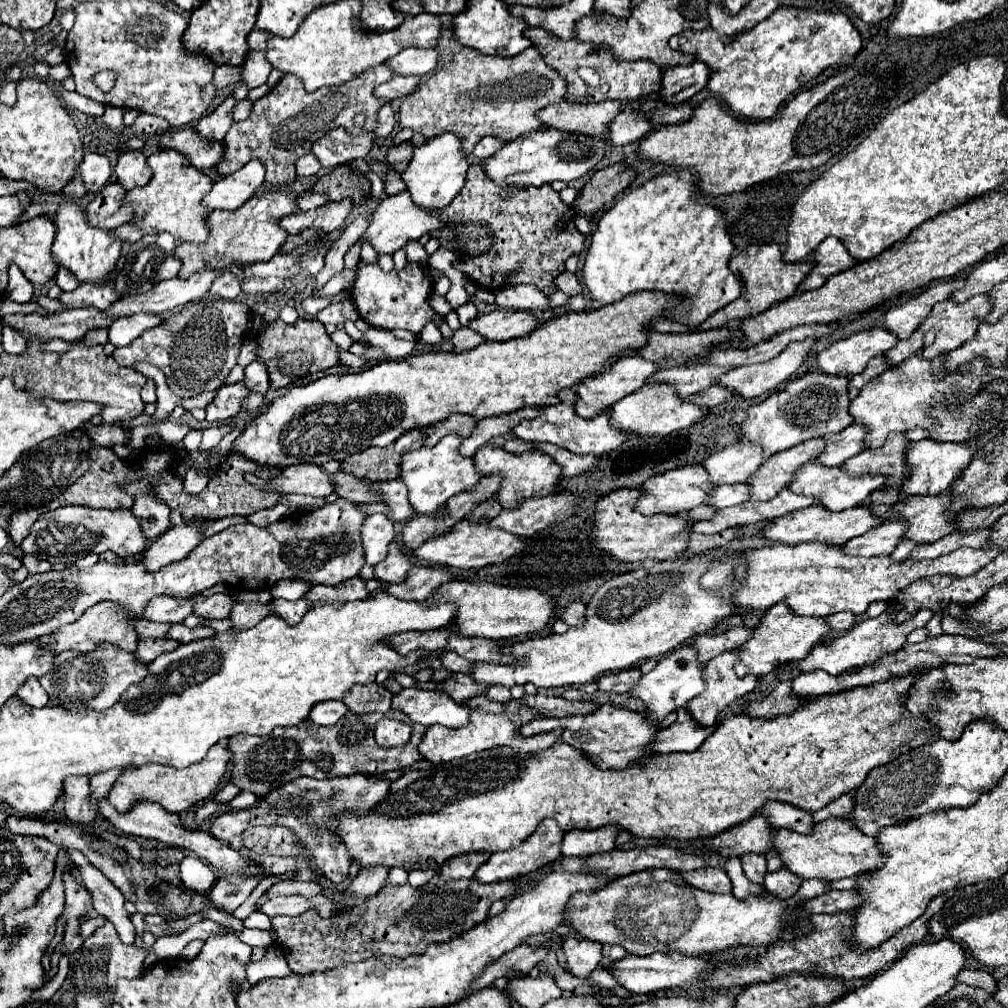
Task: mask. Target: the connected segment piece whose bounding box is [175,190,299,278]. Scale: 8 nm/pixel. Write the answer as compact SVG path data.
M275 190L275 192L263 192L259 196L249 198L243 206L239 206L233 212L225 210L213 210L209 214L209 238L203 244L193 246L191 242L183 242L177 246L175 254L183 260L183 268L179 272L181 278L189 278L193 272L201 270L203 266L211 268L223 268L229 264L253 264L261 260L273 258L273 254L279 252L279 248L285 244L287 236L285 230L281 230L279 222L281 218L289 214L297 214L297 194L287 190Z

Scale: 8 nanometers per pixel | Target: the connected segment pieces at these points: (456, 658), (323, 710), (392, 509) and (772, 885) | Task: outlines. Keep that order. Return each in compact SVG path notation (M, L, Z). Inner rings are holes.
M447 652L443 658L443 668L451 670L451 672L473 672L473 666L475 662L469 662L467 658L461 658L459 654L453 654L453 652Z
M319 702L317 706L311 708L309 718L319 726L329 726L329 724L335 724L345 712L347 712L347 706L343 702Z
M401 478L381 482L377 488L383 492L383 502L389 506L387 516L393 522L405 524L415 514L413 506L409 506L409 490L405 490L405 484L401 482Z
M777 870L765 876L765 890L777 894L783 900L791 898L799 890L799 886L801 878L797 878L797 874L789 874L789 870Z

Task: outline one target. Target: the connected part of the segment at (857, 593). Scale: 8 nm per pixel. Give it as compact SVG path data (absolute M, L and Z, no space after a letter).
M805 542L795 546L771 544L745 552L749 576L747 584L735 592L735 602L743 610L765 610L783 600L793 608L795 614L801 616L829 616L843 610L849 610L853 614L865 614L871 602L895 600L909 584L921 578L935 574L965 578L975 574L983 564L989 562L989 558L995 558L997 554L1001 554L999 546L981 548L981 552L975 552L973 548L959 548L935 560L897 562L885 554L869 558L851 556L845 552L843 546L833 546L825 542Z

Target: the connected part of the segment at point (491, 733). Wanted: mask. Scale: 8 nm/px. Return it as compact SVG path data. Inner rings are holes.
M473 708L469 724L463 726L463 728L445 730L445 726L429 726L423 740L421 740L421 744L419 744L419 752L429 762L441 764L441 762L463 758L463 756L469 756L473 752L481 752L481 750L495 748L495 746L521 748L523 746L523 736L517 734L517 728L523 726L525 722L535 720L535 718L539 718L539 714L531 712L527 708L521 708L517 714L509 714L509 710L503 710L501 714L491 714L491 712L483 712L479 708Z

